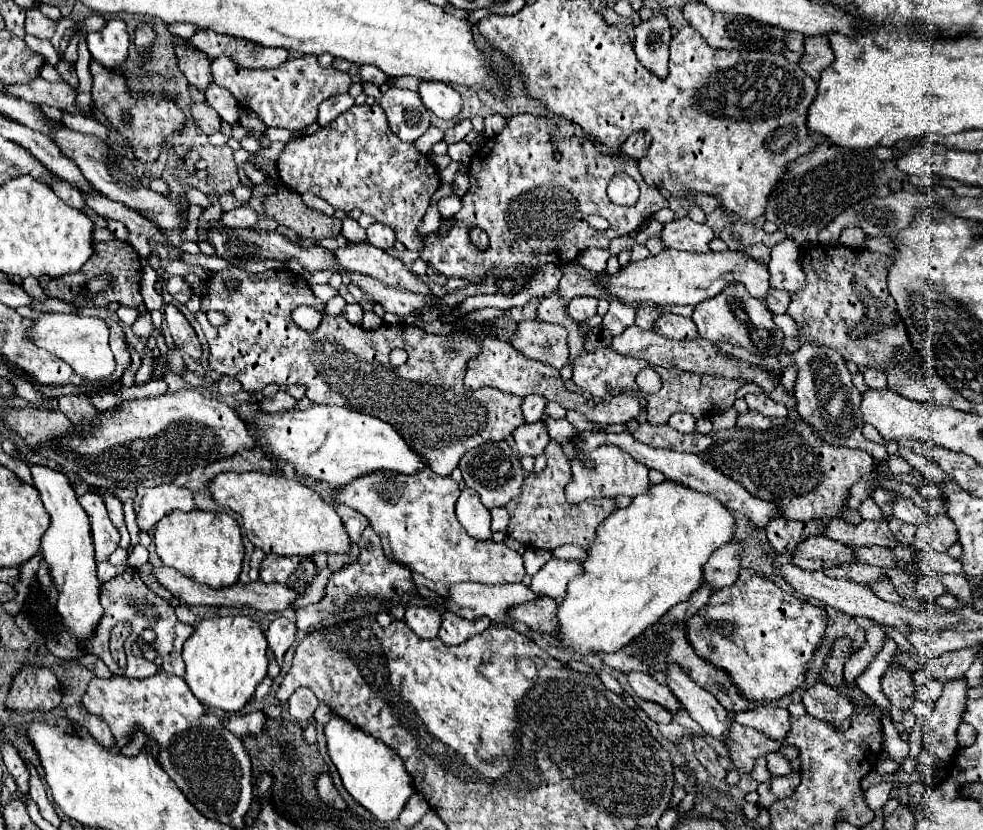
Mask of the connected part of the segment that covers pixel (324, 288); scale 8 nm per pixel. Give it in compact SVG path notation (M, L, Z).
M317 284L311 286L311 289L316 297L319 297L323 302L327 302L331 298L338 295L338 291L333 289L328 284Z

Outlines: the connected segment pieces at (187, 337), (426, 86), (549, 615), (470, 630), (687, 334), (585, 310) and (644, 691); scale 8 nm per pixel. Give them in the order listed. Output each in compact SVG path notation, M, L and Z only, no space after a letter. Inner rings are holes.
M167 305L165 321L167 321L167 327L171 331L175 345L197 361L201 357L201 343L193 331L193 327L189 325L189 321L183 317L183 313L175 305Z
M421 83L419 95L439 119L453 119L461 111L461 95L447 83Z
M537 597L531 603L509 607L507 615L515 621L525 623L527 627L531 627L539 633L549 635L549 633L555 633L555 627L557 627L555 611L557 611L557 603L551 597Z
M443 613L441 615L441 627L439 627L439 639L445 645L459 645L471 639L473 635L479 635L491 625L489 619L479 617L479 619L463 619L453 613Z
M661 315L653 323L653 331L657 335L665 335L667 339L693 339L693 335L697 335L697 327L693 327L693 321L679 315Z
M575 297L569 303L567 313L573 321L581 323L581 321L585 321L585 319L589 319L597 313L597 299L593 299L593 297Z
M627 673L627 677L629 677L629 683L631 683L633 691L641 699L659 703L661 707L665 707L671 713L677 713L681 709L681 703L673 697L673 693L669 691L669 687L667 685L659 685L647 673Z

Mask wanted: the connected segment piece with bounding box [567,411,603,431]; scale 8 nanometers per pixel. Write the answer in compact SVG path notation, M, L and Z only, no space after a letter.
M567 411L567 421L569 421L577 431L603 431L597 423L589 421L587 417L583 417L581 413L575 413L575 411Z

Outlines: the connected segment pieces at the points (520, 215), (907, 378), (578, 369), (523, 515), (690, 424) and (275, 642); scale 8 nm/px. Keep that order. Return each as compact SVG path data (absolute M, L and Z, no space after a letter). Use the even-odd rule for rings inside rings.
M515 115L499 135L487 139L481 149L473 153L469 163L471 185L461 197L461 211L451 217L451 229L445 235L429 235L423 241L419 259L433 265L441 275L445 273L445 277L481 283L487 275L497 273L497 277L509 277L513 281L523 277L525 287L533 269L547 263L557 263L559 267L571 263L579 251L587 247L607 249L613 237L635 231L643 221L651 219L655 211L667 207L667 199L657 189L647 187L637 169L637 161L603 155L591 141L581 137L553 139L553 129L553 119ZM617 173L627 173L638 181L639 201L631 207L615 205L607 197L607 185ZM591 213L605 217L609 229L591 229L585 221ZM473 227L489 235L487 251L479 251L471 245L469 229Z
M843 245L803 247L799 265L807 271L805 287L791 293L787 307L787 315L793 317L799 329L797 341L831 347L839 351L845 361L883 371L889 379L889 389L913 401L953 407L965 405L965 399L943 383L937 371L921 361L921 355L911 345L905 323L887 289L887 269L891 263L893 257L869 249L851 249Z
M599 347L593 351L581 351L575 359L573 365L573 383L585 391L589 391L595 397L605 397L605 395L613 395L617 391L621 393L637 393L639 387L635 383L635 375L645 367L647 363L635 357L625 357L625 355L617 355L613 351L609 351L609 347Z
M555 439L549 441L545 449L545 457L547 457L545 471L541 475L529 475L521 485L521 495L505 505L511 515L507 535L515 537L521 545L533 549L551 551L565 543L587 549L589 543L593 543L595 539L597 525L617 509L615 499L590 499L579 505L569 503L565 499L565 485L571 479L569 459L565 457L561 445Z
M675 413L675 415L671 415L669 421L667 421L667 425L673 427L673 429L677 429L677 431L681 431L681 433L691 433L691 431L695 431L695 419L693 419L691 415L685 415L685 413Z
M279 617L269 625L269 629L265 631L265 637L269 641L269 647L273 649L273 655L275 655L277 663L283 663L285 651L295 641L295 623Z

